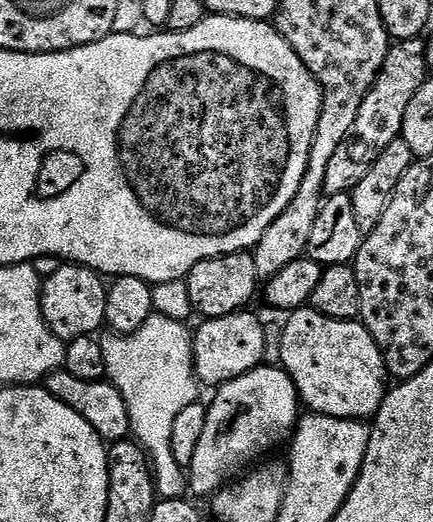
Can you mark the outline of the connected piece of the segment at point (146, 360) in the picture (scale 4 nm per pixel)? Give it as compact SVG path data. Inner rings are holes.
M153 315L148 318L148 322L144 322L144 326L140 326L140 330L136 330L127 336L119 336L110 334L102 340L102 349L104 350L104 362L106 363L106 375L110 383L116 386L116 390L120 390L120 394L124 394L124 402L128 402L128 414L130 415L130 431L133 439L141 444L147 457L148 463L154 474L154 491L163 500L180 500L187 495L188 492L188 476L184 469L180 466L180 462L176 462L176 454L172 454L172 426L176 423L176 417L185 410L186 407L199 403L200 385L198 376L194 372L194 338L191 329L186 329L187 325L181 320L173 320L172 318L164 318L160 315Z

